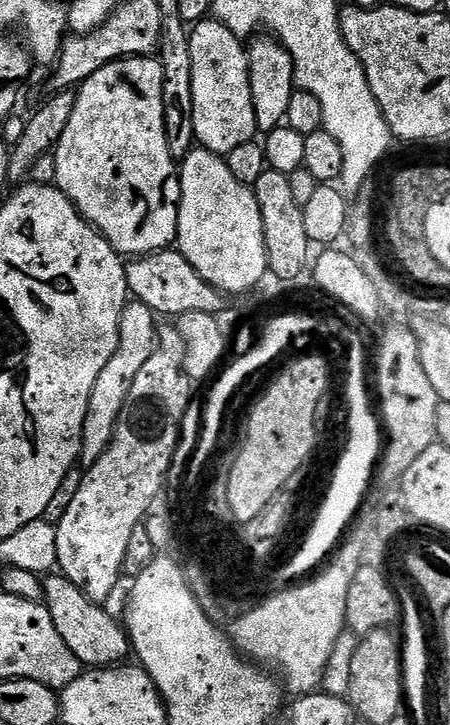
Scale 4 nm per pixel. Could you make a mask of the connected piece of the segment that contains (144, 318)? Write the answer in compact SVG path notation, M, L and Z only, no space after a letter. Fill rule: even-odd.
M129 302L124 305L124 313L120 318L120 337L114 358L106 362L106 370L98 374L98 382L94 382L94 390L90 390L90 406L86 414L86 422L82 426L82 442L80 443L79 463L90 466L102 458L102 454L112 442L114 426L124 408L126 398L130 394L130 386L134 378L148 366L158 348L158 316L146 305Z

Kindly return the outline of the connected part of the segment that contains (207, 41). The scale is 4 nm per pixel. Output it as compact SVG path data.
M205 18L195 25L188 42L195 143L205 153L227 157L230 150L242 146L242 142L257 139L258 136L247 74L248 53L241 37L235 36L215 18Z

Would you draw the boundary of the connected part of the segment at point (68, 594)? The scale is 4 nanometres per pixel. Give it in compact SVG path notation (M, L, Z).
M48 574L43 577L42 602L50 612L54 627L62 636L62 642L74 650L81 665L89 669L119 665L130 656L130 636L127 631L99 603L88 599L80 588L71 584L63 574Z

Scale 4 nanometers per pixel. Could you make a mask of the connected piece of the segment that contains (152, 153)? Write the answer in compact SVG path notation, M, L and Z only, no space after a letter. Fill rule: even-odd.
M129 56L126 60L115 60L112 64L102 66L86 82L79 85L75 93L74 110L70 114L70 122L66 122L66 130L62 138L54 145L56 162L56 184L63 192L74 194L74 203L80 209L85 220L96 229L100 235L111 242L117 252L128 258L146 256L151 252L161 252L176 240L176 231L180 225L180 186L181 177L176 177L177 161L173 160L166 144L166 126L163 118L163 67L159 59L152 56ZM104 196L116 196L117 204L111 204Z

